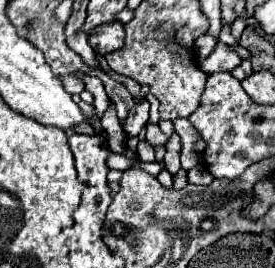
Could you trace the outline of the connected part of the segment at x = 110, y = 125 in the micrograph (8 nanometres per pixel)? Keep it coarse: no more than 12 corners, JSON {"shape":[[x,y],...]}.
{"shape":[[115,105],[107,109],[101,125],[109,151],[125,155],[125,137]]}

